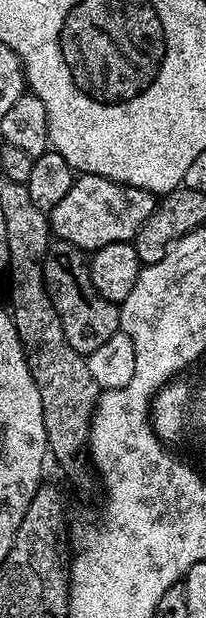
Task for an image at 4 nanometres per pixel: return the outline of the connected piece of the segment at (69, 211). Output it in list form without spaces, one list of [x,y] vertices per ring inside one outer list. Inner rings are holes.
[[[82,174],[75,179],[72,190],[64,196],[63,201],[58,202],[48,213],[50,231],[57,239],[81,248],[87,254],[93,254],[116,242],[133,241],[140,226],[152,218],[155,207],[156,196],[153,192],[96,174]]]

